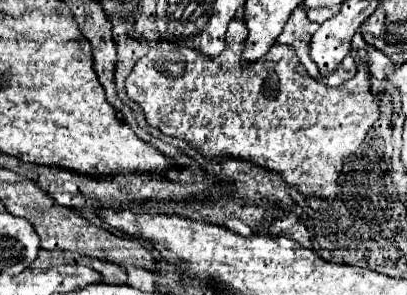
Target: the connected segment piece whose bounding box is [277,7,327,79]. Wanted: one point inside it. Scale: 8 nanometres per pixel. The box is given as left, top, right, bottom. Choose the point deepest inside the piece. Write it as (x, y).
(298, 31)

